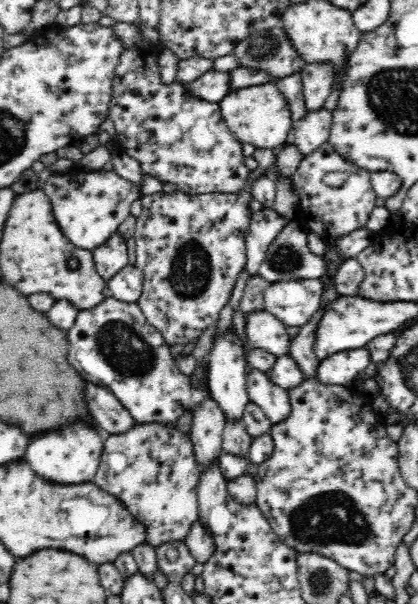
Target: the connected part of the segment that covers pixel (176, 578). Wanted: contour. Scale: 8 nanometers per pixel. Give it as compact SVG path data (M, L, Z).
M185 542L164 544L155 552L158 570L169 584L181 584L184 576L194 568L194 558L188 553Z

